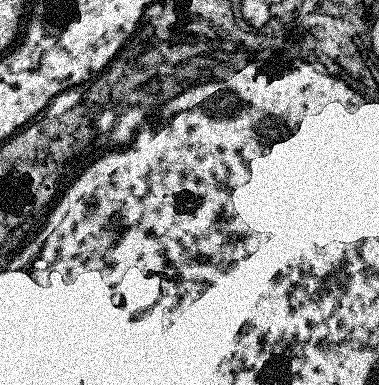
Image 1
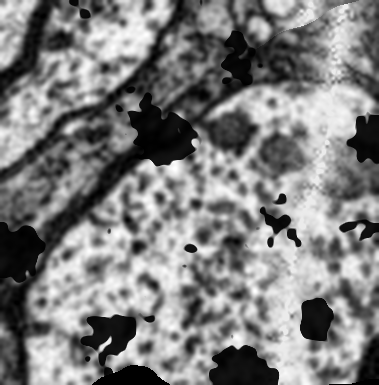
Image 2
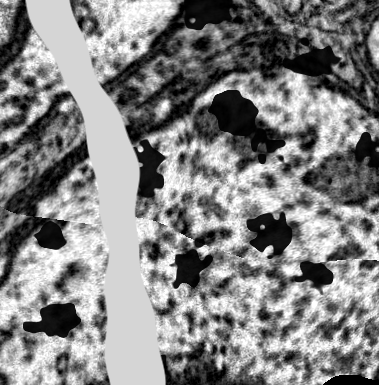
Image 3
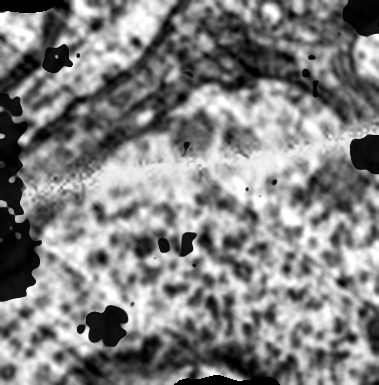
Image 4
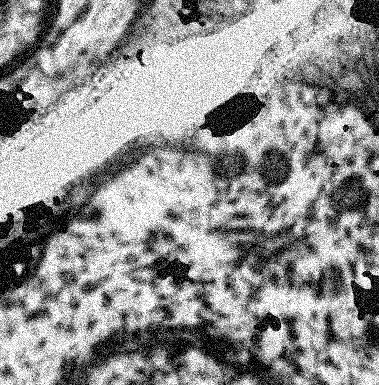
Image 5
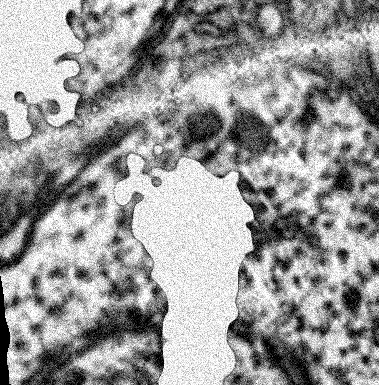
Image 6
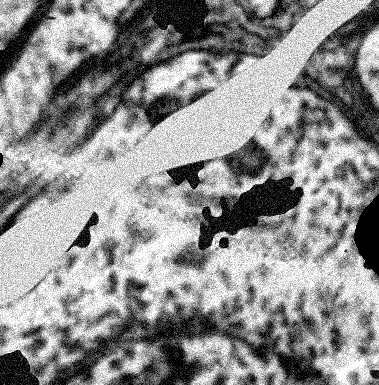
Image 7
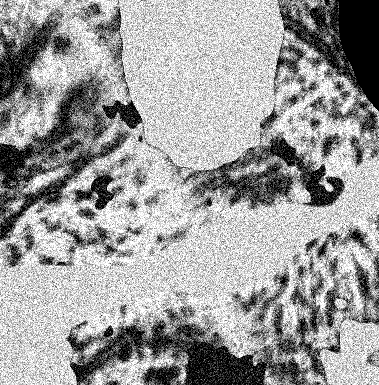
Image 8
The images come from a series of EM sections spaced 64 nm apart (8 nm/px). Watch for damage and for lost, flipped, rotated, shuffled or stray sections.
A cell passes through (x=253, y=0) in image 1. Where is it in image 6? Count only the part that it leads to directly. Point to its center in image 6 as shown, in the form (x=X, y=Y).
(x=270, y=19)

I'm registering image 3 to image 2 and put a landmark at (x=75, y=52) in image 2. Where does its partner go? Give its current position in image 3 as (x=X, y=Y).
(x=94, y=24)

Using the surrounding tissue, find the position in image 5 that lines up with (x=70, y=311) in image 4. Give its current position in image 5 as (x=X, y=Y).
(x=77, y=320)

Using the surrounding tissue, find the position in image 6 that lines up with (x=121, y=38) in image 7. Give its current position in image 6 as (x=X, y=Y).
(x=136, y=64)

